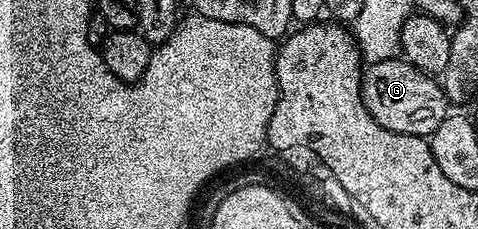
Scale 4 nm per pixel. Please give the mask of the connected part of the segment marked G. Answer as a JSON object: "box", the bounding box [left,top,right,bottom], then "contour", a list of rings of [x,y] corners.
{"box":[361,57,451,135],"contour":[[[401,57],[370,63],[364,68],[361,100],[365,102],[367,113],[371,113],[371,117],[375,117],[379,125],[383,125],[383,129],[391,129],[391,133],[404,135],[432,135],[451,111],[444,86],[434,76],[418,67],[412,67]]]}

